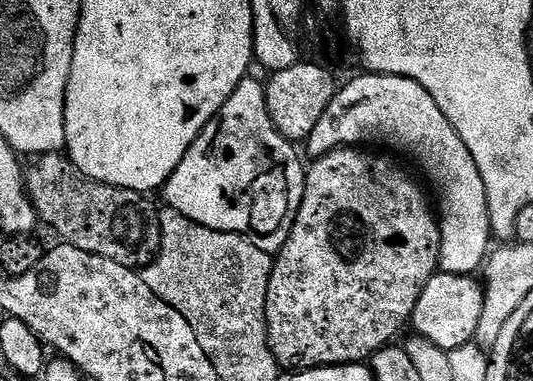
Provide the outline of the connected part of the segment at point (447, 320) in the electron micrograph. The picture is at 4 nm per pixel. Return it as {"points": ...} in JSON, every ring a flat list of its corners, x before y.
{"points":[[440,271,433,278,429,278,429,286,425,286,415,313,411,315,411,324,418,335,451,353,454,348,474,341,477,322,481,322,482,305,483,289,478,279]]}

